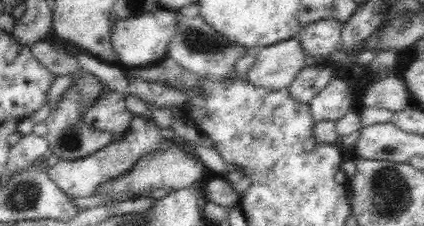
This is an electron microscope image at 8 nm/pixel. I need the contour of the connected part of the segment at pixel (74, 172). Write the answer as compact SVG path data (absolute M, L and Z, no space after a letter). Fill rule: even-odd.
M134 116L128 130L120 134L116 142L112 142L85 158L70 161L60 159L58 164L48 169L48 177L68 197L90 197L98 192L98 188L104 182L110 182L114 178L120 178L122 174L128 174L132 170L132 166L136 166L136 162L139 162L142 156L154 154L154 151L164 148L164 144L164 138L162 138L158 125L154 125L146 117Z

